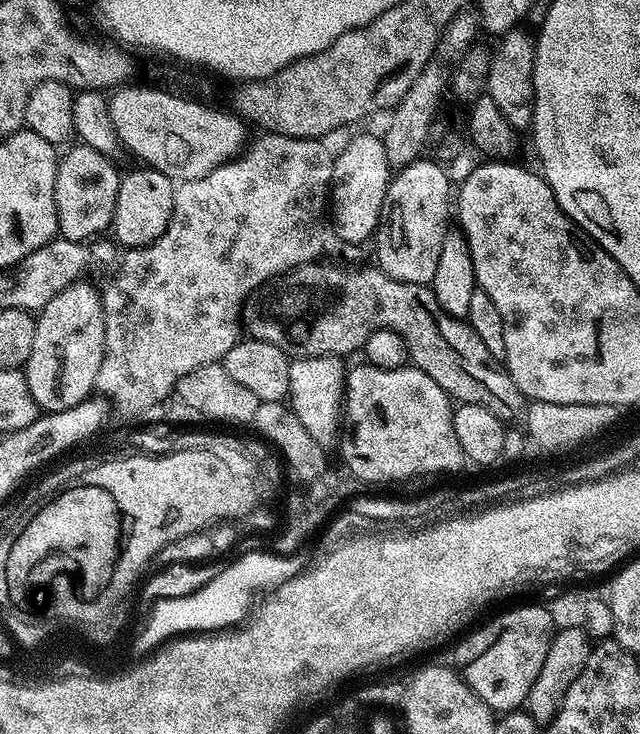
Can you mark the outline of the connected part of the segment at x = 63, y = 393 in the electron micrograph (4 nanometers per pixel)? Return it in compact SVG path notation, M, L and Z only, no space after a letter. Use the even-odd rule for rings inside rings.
M77 282L62 290L62 294L54 294L54 298L50 298L50 302L46 302L46 306L36 316L34 346L22 371L28 380L34 402L44 414L78 406L78 402L93 395L96 386L98 366L102 366L104 357L104 301L99 291L96 293L90 285L84 283Z

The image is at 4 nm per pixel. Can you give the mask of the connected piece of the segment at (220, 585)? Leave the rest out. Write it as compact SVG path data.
M299 550L291 555L272 552L248 552L224 569L221 567L215 578L198 591L186 594L185 597L157 600L151 605L149 612L152 613L148 616L148 625L136 636L137 650L144 652L140 654L148 654L159 649L165 642L185 634L212 634L217 630L228 630L239 625L253 611L259 592L273 593L278 586L282 586L305 568L306 556L303 551Z

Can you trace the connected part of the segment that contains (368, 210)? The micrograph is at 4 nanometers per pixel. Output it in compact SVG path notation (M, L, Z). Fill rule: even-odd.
M360 134L335 155L330 185L330 214L334 216L337 236L346 244L362 244L375 235L384 209L385 194L392 177L383 139Z

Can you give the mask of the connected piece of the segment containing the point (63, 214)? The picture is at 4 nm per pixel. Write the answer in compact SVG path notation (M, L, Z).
M76 142L68 150L65 156L63 153L59 157L54 178L58 232L66 240L88 242L91 241L91 236L96 236L99 232L107 233L112 227L122 172L112 165L112 156L103 156L88 144Z

